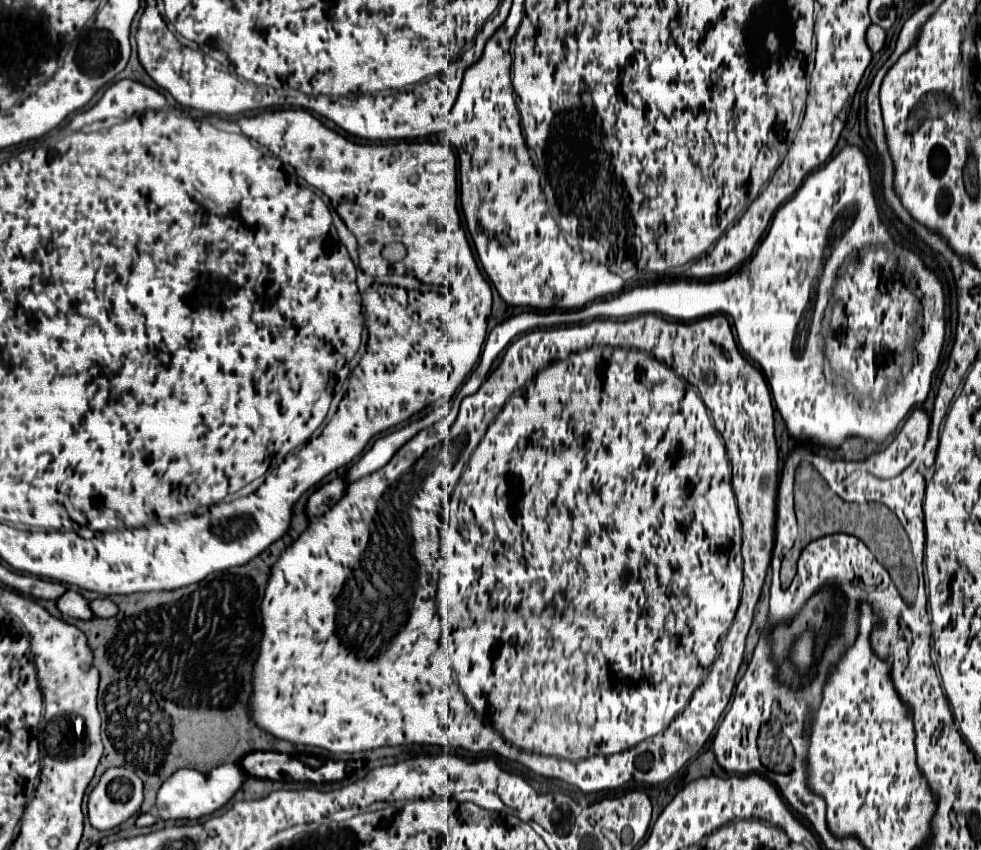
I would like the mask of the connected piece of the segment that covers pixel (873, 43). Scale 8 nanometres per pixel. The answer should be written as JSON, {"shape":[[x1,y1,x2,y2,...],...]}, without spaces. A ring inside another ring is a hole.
{"shape":[[875,25,869,27,869,31,867,31,867,43,869,43,869,47,871,47,873,53,877,53,877,51,883,49,883,45,885,45,885,37,887,37,885,29,875,27]]}

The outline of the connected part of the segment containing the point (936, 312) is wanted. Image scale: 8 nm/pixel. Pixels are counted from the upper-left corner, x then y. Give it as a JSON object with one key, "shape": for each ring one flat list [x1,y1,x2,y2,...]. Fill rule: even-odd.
{"shape":[[847,145,847,147,843,147,843,149,841,149,841,151,839,151,839,153,837,153,837,155,835,155,835,157,831,157,831,159,829,159,829,161,827,161,827,163,825,163,825,165,821,165,821,167,817,167,817,169,815,169,815,171,813,171,813,173,811,173,811,175,809,175,809,177,807,177,807,179,805,179,805,181,803,181,803,185,801,185,801,187,799,187,799,191,797,191,797,193,795,193,795,195,793,195,793,197,791,197,791,199,789,199,789,201,787,201,787,203,783,203,783,205,781,205,781,207,779,207,779,211,777,211,777,213,775,213,775,217,773,217,773,221,771,221,771,227,769,227,769,231,767,231,767,235,765,235,765,239,763,239,763,243,761,243,761,245,759,245,759,249,757,249,757,253,755,253,755,255,753,255,753,257,751,257,751,259,749,259,749,261,747,261,747,263,743,263,743,265,741,265,741,267,739,267,739,269,737,269,737,271,733,271,733,273,731,273,731,275,727,275,727,277,725,277,725,279,713,279,713,281,673,281,673,283,659,283,659,285,649,285,649,287,635,287,635,289,631,289,631,291,625,291,625,293,619,293,619,295,615,295,615,297,611,297,611,299,601,299,601,301,595,301,595,303,591,303,591,305,587,305,587,307,581,307,581,309,575,309,575,311,551,311,551,313,541,313,541,311,527,311,527,313,519,313,519,315,515,315,515,317,511,317,511,319,507,319,507,321,503,321,503,323,499,323,499,325,497,325,497,327,493,327,493,331,491,331,491,333,489,333,489,337,487,337,487,341,485,341,485,347,483,347,483,353,481,353,481,357,479,357,479,363,477,363,477,367,475,367,475,369,473,369,473,373,471,373,471,375,469,375,469,377,467,377,467,381,465,381,465,383,463,383,463,387,461,387,461,391,459,391,459,399,463,399,463,397,467,397,467,395,473,395,473,393,475,393,475,391,477,391,477,389,479,389,479,387,481,387,481,383,483,383,483,379,485,379,485,377,487,377,487,373,489,373,489,369,491,369,491,365,493,365,493,361,495,361,495,359,497,359,497,357,499,357,499,353,501,353,501,351,503,351,503,349,505,349,505,347,507,347,507,345,509,345,509,343,511,343,511,341,513,341,513,339,515,339,515,337,517,337,517,335,521,335,521,333,527,333,527,331,531,331,531,329,539,329,539,327,553,327,553,325,567,325,567,323,581,323,581,321,591,321,591,319,597,319,597,317,607,317,607,319,625,319,625,317,633,317,633,315,641,315,641,313,657,313,657,315,663,315,663,317,671,317,671,319,677,319,677,321,693,321,693,319,701,319,701,317,707,317,707,315,715,315,715,313,723,313,723,315,731,315,731,317,733,317,733,323,734,323,734,326,735,326,735,329,736,329,736,331,737,331,737,336,738,336,738,344,739,344,739,345,741,345,741,349,743,349,743,353,745,353,745,355,747,355,747,357,749,357,749,359,753,359,753,361,755,361,755,363,757,363,757,365,759,365,759,367,761,367,761,371,763,371,763,375,765,375,765,379,767,379,767,385,769,385,769,389,771,389,771,395,773,395,773,401,775,401,775,405,777,405,777,409,779,409,779,413,781,413,781,417,783,417,783,421,785,421,785,425,787,425,787,431,789,431,789,435,791,435,791,437,793,437,793,439,795,439,795,441,797,441,797,443,817,443,817,445,821,445,821,447,827,447,827,449,839,449,839,447,841,447,841,445,843,445,843,441,845,441,845,439,849,439,849,437,863,437,863,439,865,439,865,441,873,441,873,443,879,443,879,445,881,445,881,443,885,443,885,441,887,441,887,437,889,437,889,435,895,435,895,433,897,433,897,429,899,429,899,425,901,425,901,423,903,423,903,421,905,421,905,417,907,417,907,415,909,415,909,413,911,413,911,409,913,409,913,407,917,407,917,405,921,405,921,403,925,403,925,401,927,401,927,397,929,397,929,391,931,391,931,379,933,379,933,373,935,373,935,369,937,369,937,367,939,367,939,357,941,357,941,351,943,351,943,341,945,341,945,293,944,293,944,288,943,288,943,283,942,283,942,281,941,281,941,279,940,279,940,278,939,278,939,276,937,276,937,275,936,275,936,274,935,274,935,273,934,273,934,272,933,272,933,271,930,271,930,270,929,270,929,269,928,269,928,268,927,268,927,267,926,267,926,266,925,266,925,265,924,265,924,263,923,263,923,262,922,262,922,260,921,260,921,258,920,258,920,256,919,256,919,255,918,255,918,254,916,254,916,253,914,253,914,252,913,252,913,251,909,251,909,250,908,250,908,249,905,249,905,248,901,248,901,247,900,247,900,246,898,246,898,245,895,245,895,243,893,243,893,241,891,241,891,238,893,238,893,237,892,237,892,235,891,235,891,234,890,234,890,233,889,233,889,231,888,231,888,226,887,226,887,225,886,225,886,224,885,224,885,223,884,223,884,222,883,222,883,221,882,221,882,220,881,220,881,218,880,218,880,214,879,214,879,207,877,207,877,199,875,199,875,195,873,195,873,193,875,193,875,191,873,191,873,183,871,183,871,169,869,169,869,161,867,161,867,155,865,155,865,153,863,153,863,151,861,151,861,149,859,149,859,147,855,147,855,145],[829,303,831,303,831,313,829,313,829,319,831,319,831,321,833,321,833,323,839,323,839,329,837,329,837,333,835,333,835,327,831,327,831,333,829,333,829,335,827,335,827,337,823,337,823,339,819,339,819,319,823,319,823,313,825,313,825,309,827,309,827,307,829,307],[913,343,915,343,915,351,917,351,917,361,915,361,915,363,913,363,913,367,911,367,911,369,903,369,903,365,905,365,905,361,903,361,903,357,897,357,897,355,907,355,907,351,909,351,909,349,913,349],[823,357,825,357,825,359,827,359,827,361,829,361,829,367,831,367,831,371,833,371,833,373,835,373,835,375,843,375,843,373,849,373,849,377,847,377,847,379,849,379,849,383,847,383,847,385,849,385,849,387,851,387,851,389,853,389,853,391,851,391,851,389,847,389,847,387,843,387,843,385,841,385,841,381,837,381,837,379,835,379,835,383,839,383,839,385,831,385,831,383,827,383,827,379,825,379,825,375,823,375,823,363,825,363,825,359,823,359],[865,401,871,401,871,403,873,403,873,405,875,405,875,403,879,403,879,411,871,411,871,403,865,403]]}

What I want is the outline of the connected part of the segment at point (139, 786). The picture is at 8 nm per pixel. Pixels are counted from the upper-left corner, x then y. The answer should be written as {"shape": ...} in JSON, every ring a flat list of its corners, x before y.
{"shape":[[113,767,105,771,97,783,97,787,89,795,89,823,99,831,109,831,127,821,129,817,137,815,143,805,143,781,125,767]]}

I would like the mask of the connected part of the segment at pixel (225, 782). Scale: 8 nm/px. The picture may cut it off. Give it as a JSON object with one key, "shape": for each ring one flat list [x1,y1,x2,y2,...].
{"shape":[[225,763,209,773,199,773,195,769,183,769,175,771,171,779,163,783,163,787,157,793,157,817,169,821,169,819,199,819,205,815,211,815,219,811,245,783,247,773,239,763]]}

